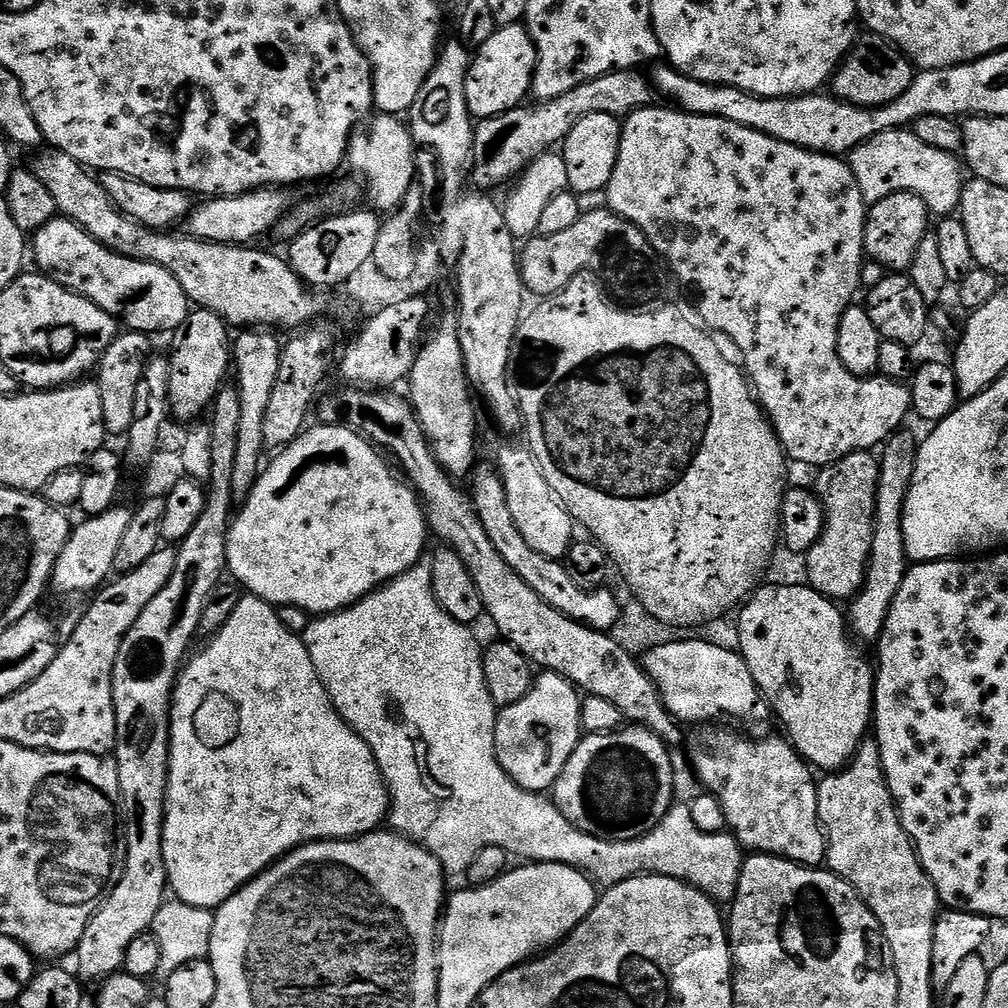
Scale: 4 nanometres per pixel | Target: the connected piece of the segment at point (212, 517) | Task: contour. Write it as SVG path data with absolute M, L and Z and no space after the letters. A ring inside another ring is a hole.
M235 387L220 388L210 405L211 412L212 476L206 481L204 513L198 522L194 522L194 530L179 541L174 572L166 586L154 594L150 606L138 614L138 622L134 622L116 648L112 702L116 727L114 759L120 791L118 828L122 833L122 867L92 913L82 938L76 943L75 971L84 982L99 982L105 976L121 971L126 946L151 929L152 919L166 900L168 875L160 849L160 827L164 825L164 795L168 785L168 725L172 690L182 661L189 655L192 635L200 632L206 594L210 594L215 584L221 583L223 576L220 575L226 572L226 537L230 527L228 500L233 499L231 478L238 440L238 418L241 417L240 395Z

